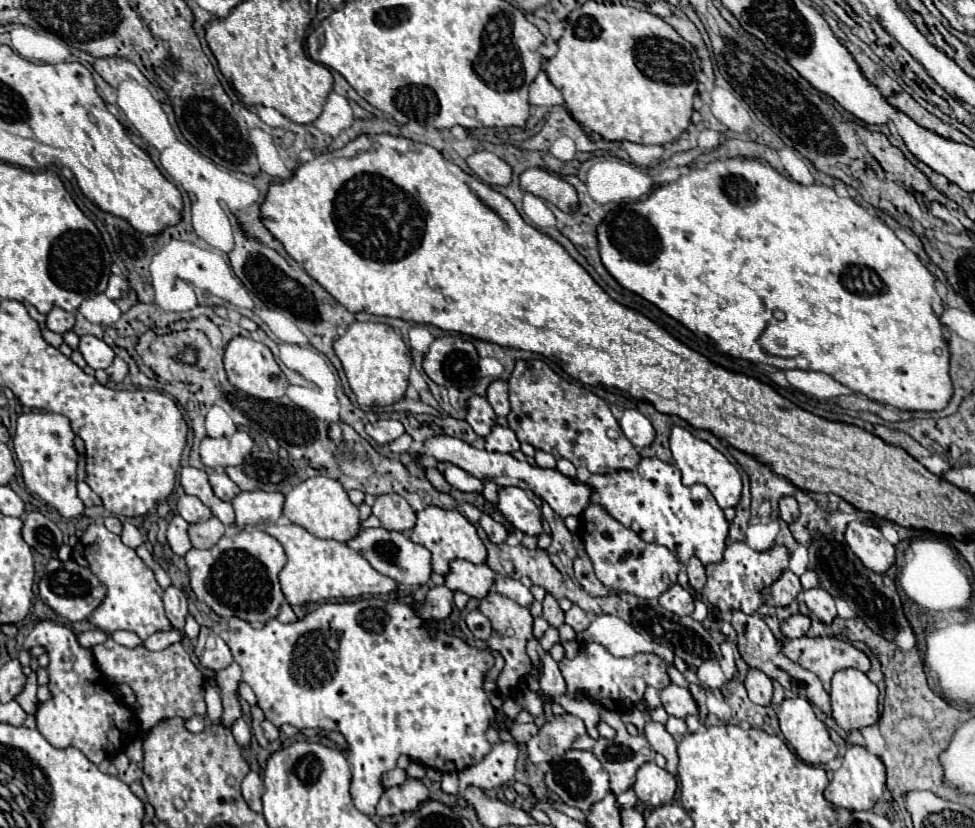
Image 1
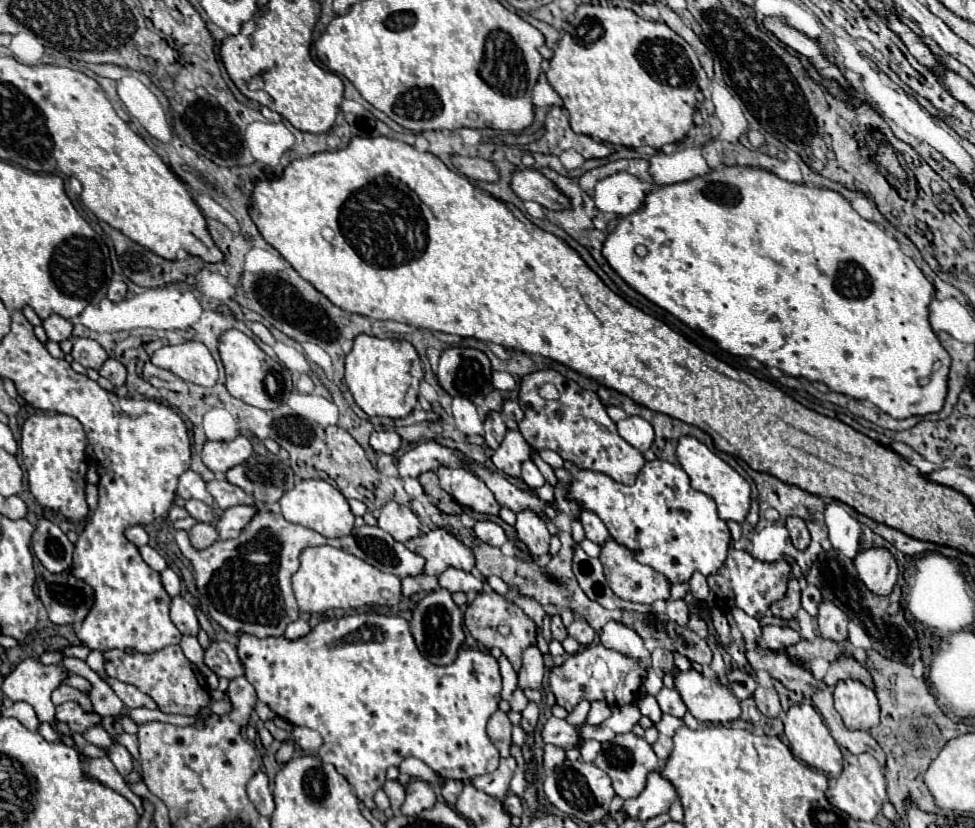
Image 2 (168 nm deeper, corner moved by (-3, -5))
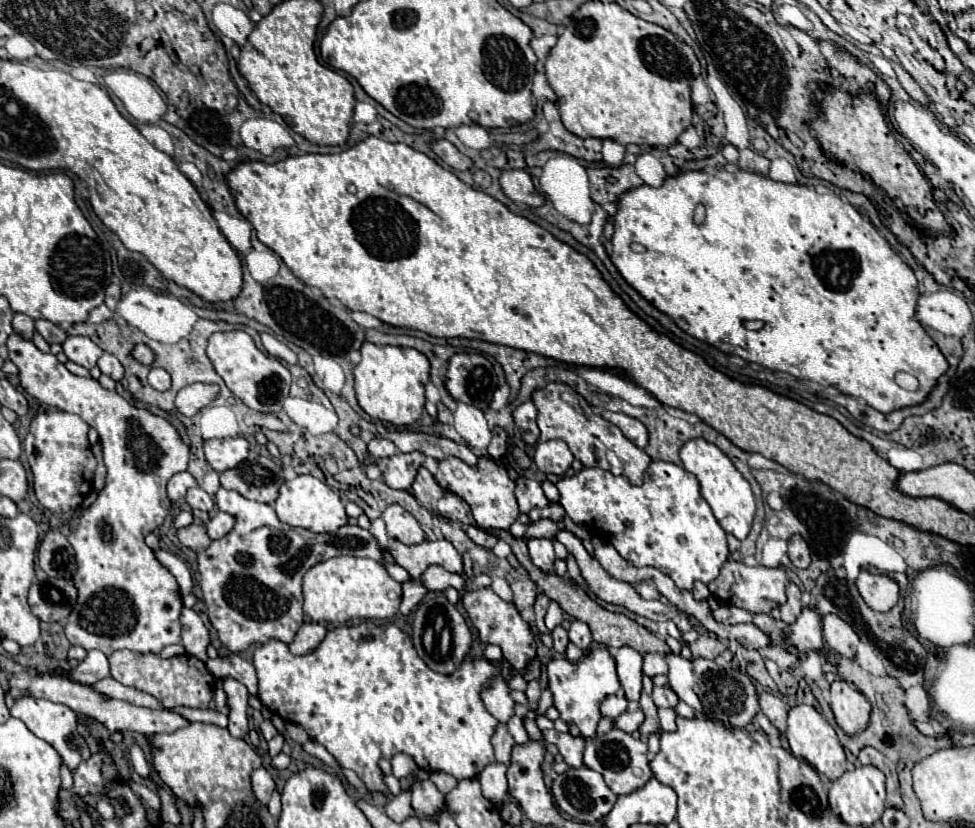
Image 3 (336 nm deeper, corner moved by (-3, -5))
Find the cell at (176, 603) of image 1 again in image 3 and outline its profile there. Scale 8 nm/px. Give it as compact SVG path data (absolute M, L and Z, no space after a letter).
M184 608L180 614L180 622L182 622L182 646L186 648L186 652L190 656L196 656L198 660L206 662L206 648L210 644L210 636L208 630L204 628L200 616L192 610L192 608Z

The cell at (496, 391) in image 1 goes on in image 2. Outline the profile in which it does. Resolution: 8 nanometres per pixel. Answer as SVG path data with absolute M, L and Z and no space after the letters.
M506 400L502 414L504 414L506 418L512 418L514 422L520 422L520 420L524 418L524 412L522 412L522 408L520 408L520 404L518 404L516 400Z

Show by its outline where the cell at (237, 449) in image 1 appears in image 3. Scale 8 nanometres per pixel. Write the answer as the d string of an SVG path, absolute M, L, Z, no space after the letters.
M242 436L226 440L204 440L204 454L216 472L236 468L248 456L248 440Z

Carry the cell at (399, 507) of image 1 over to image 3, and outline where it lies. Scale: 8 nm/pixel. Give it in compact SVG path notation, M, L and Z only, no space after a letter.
M390 504L382 512L382 520L386 522L388 536L400 540L406 546L420 544L426 540L426 534L422 532L418 520L408 510L404 510L400 504Z

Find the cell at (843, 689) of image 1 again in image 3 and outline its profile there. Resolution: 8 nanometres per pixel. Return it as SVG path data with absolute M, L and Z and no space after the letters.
M836 680L836 682L832 682L830 694L832 694L830 708L836 716L838 726L846 734L856 734L868 726L872 706L862 692L858 692L846 680Z

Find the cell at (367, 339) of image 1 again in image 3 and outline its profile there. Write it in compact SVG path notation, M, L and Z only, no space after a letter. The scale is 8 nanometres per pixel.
M364 342L360 348L362 360L354 368L354 390L360 408L374 420L384 420L394 426L408 426L422 416L424 386L430 380L430 362L416 348L376 346Z

